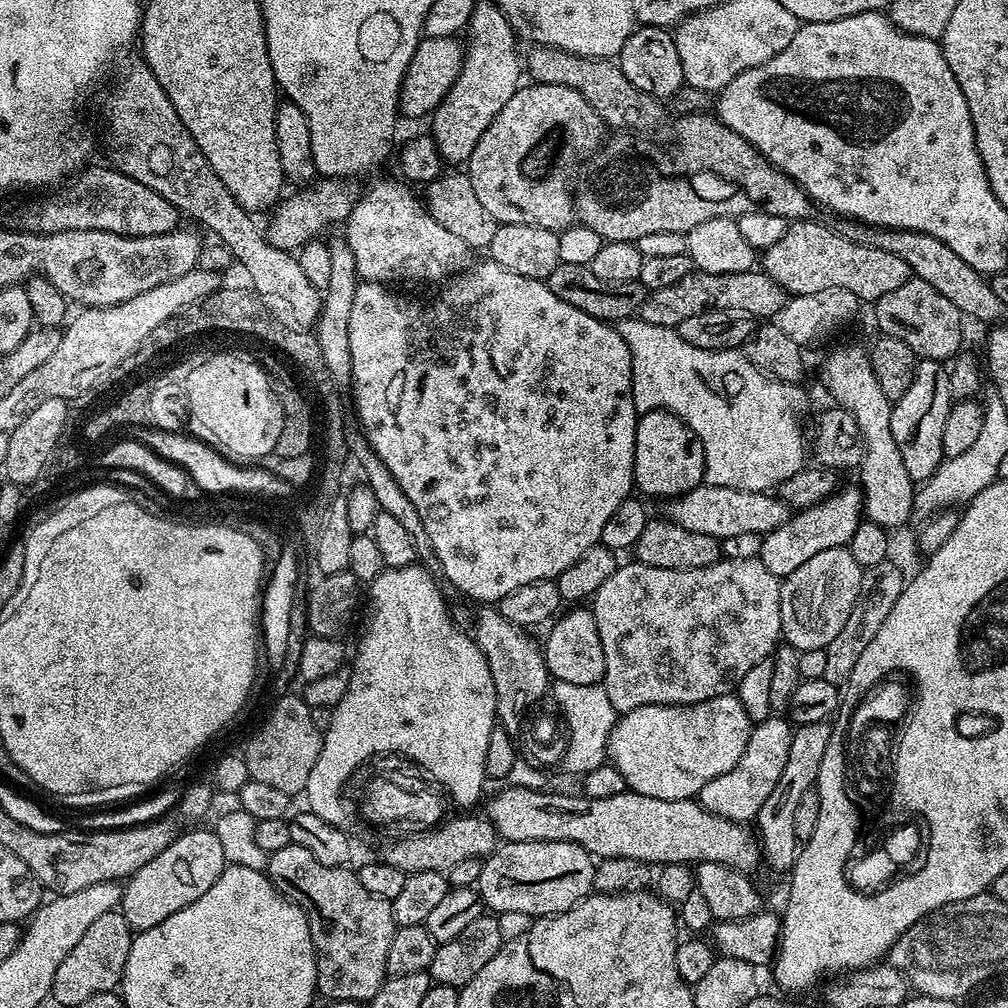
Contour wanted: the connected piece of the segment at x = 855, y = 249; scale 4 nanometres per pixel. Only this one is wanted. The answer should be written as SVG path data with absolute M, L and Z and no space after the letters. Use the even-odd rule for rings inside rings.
M813 218L789 223L786 234L782 234L774 246L763 249L763 271L767 272L774 283L782 286L785 293L798 296L838 287L850 290L860 302L875 302L882 298L882 294L898 290L902 282L910 279L906 262L902 262L898 254L850 242L839 236L829 225L827 228L818 221Z

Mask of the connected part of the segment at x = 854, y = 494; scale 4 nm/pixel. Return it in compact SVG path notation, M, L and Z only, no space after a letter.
M841 487L833 496L826 498L821 504L812 508L801 508L789 515L785 524L778 526L764 536L762 550L758 559L764 563L770 574L781 578L794 574L802 562L810 562L814 554L822 554L822 550L847 546L854 530L858 530L864 516L864 498L859 487Z

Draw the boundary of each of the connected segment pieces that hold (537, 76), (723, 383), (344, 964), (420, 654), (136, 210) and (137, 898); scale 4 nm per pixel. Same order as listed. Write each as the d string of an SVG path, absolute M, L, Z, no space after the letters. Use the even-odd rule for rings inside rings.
M536 46L532 52L532 76L537 84L553 84L554 86L570 86L570 90L578 90L590 106L604 120L605 125L612 130L627 130L632 134L652 134L655 128L664 124L665 106L655 96L644 93L627 81L619 63L611 59L595 60L589 56L575 56L563 52L561 48L546 48Z
M639 318L617 320L614 326L630 350L632 397L637 413L663 408L665 412L673 412L678 419L686 422L688 429L702 442L705 484L767 492L790 478L790 474L798 474L798 470L805 467L806 440L804 444L800 420L796 417L796 411L804 404L804 392L800 384L787 384L767 376L765 372L759 372L744 357L743 351L731 348L702 350L698 346L690 346L674 328L654 326Z
M291 843L282 846L282 850L274 850L268 853L268 867L266 869L268 881L277 888L288 900L293 900L296 905L306 914L306 922L310 926L310 938L314 942L314 950L316 951L316 990L317 993L325 1001L330 1000L359 1000L367 1002L374 998L374 994L378 994L378 990L383 986L386 979L386 950L390 950L390 942L396 933L396 919L392 914L392 902L386 898L378 898L378 894L370 894L370 890L362 887L362 882L358 882L355 871L351 867L345 866L322 866L322 862L318 862L318 858L314 858L314 854L310 854L310 850L302 850L302 846Z
M419 563L411 564L405 568L385 568L378 574L376 580L371 581L372 601L368 604L368 621L364 624L364 633L360 636L360 641L356 644L356 661L350 664L350 686L342 698L342 702L331 709L332 721L329 728L322 734L322 743L318 762L314 762L314 768L306 778L306 786L302 793L303 799L308 799L307 811L318 814L333 826L339 825L340 820L340 791L344 788L344 783L352 776L352 771L359 766L363 760L368 760L371 756L376 756L379 752L397 752L400 756L409 756L416 764L421 764L438 783L439 787L452 795L452 800L456 804L472 804L480 796L480 791L486 785L484 775L484 762L486 760L486 742L490 742L490 734L493 728L497 727L496 718L496 695L494 694L494 678L490 678L490 666L486 666L486 658L482 650L476 644L475 639L465 629L457 628L452 623L449 609L445 606L444 596L436 586L432 578L433 573Z
M111 166L92 167L77 171L59 190L41 195L44 196L41 200L14 209L7 223L22 232L106 230L123 236L153 236L176 231L182 220L181 213L173 204L166 202L162 194L150 190L150 186L142 186L142 182L124 172L117 172Z
M196 826L193 832L181 831L176 839L158 854L158 858L150 858L142 870L129 876L123 885L123 896L118 910L132 927L133 933L145 932L170 918L170 914L178 914L182 906L190 906L190 902L198 902L214 882L222 874L226 866L222 845L218 843L215 831Z

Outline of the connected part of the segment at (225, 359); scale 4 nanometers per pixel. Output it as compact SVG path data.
M220 352L194 365L184 380L182 391L186 408L188 404L187 419L192 419L191 431L199 439L207 440L233 462L260 462L263 456L271 457L276 451L278 434L282 431L282 410L272 386L273 381L268 380L267 374L254 361L244 361L242 357L231 356L228 352Z

